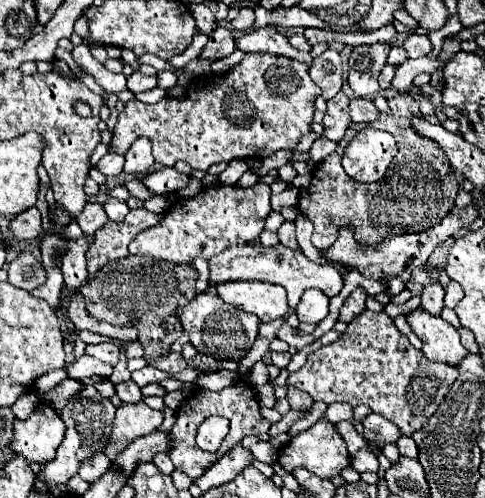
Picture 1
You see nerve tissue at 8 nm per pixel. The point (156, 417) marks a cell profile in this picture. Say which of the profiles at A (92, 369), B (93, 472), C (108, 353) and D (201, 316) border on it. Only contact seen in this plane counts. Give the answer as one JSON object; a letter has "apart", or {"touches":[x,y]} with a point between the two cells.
{"A":"apart","B":{"touches":[106,456]},"C":"apart","D":"apart"}

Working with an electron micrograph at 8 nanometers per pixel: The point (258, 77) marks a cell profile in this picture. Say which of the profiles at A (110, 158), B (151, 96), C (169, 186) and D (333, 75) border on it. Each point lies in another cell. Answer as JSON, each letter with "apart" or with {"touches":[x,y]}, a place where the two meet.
{"A":{"touches":[116,152]},"B":{"touches":[149,103]},"C":{"touches":[165,166]},"D":{"touches":[313,80]}}

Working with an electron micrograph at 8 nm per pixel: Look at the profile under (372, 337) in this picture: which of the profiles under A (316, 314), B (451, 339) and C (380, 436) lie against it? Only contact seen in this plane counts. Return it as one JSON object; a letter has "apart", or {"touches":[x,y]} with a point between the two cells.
{"A":"apart","B":{"touches":[437,361]},"C":{"touches":[389,420]}}

